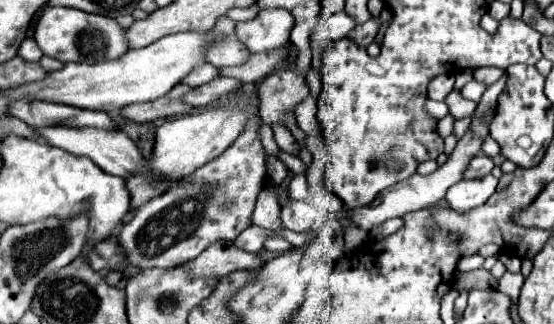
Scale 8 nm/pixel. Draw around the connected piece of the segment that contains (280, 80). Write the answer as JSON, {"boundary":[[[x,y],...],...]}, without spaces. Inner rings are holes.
{"boundary":[[[279,68],[269,78],[265,78],[265,82],[259,86],[257,94],[259,94],[259,116],[261,116],[261,120],[267,126],[275,126],[275,124],[285,126],[283,118],[287,114],[293,114],[295,106],[309,96],[309,88],[307,88],[305,78],[299,76],[295,68]]]}

